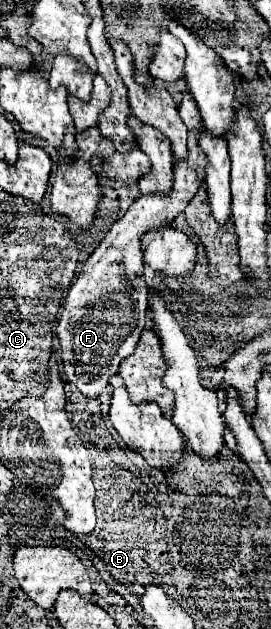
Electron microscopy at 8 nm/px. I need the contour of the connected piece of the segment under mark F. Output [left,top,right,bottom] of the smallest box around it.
[58,94,204,398]

